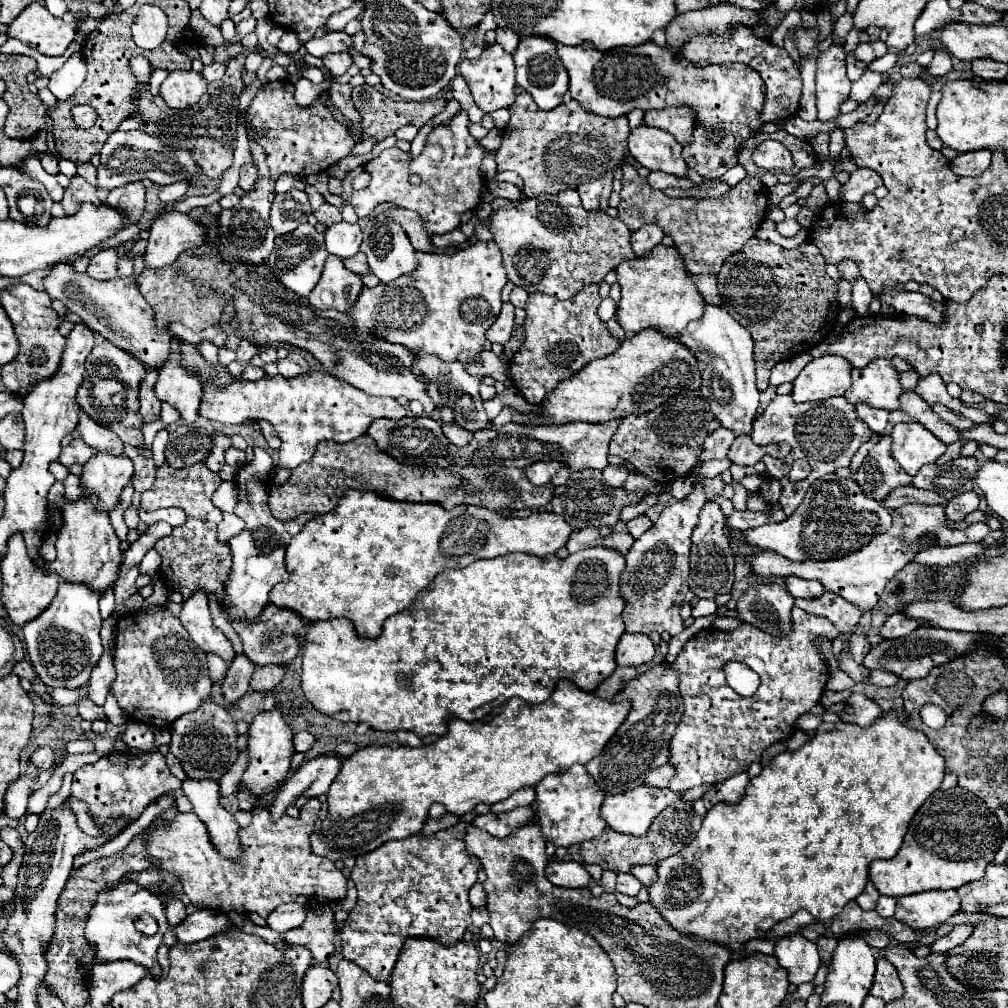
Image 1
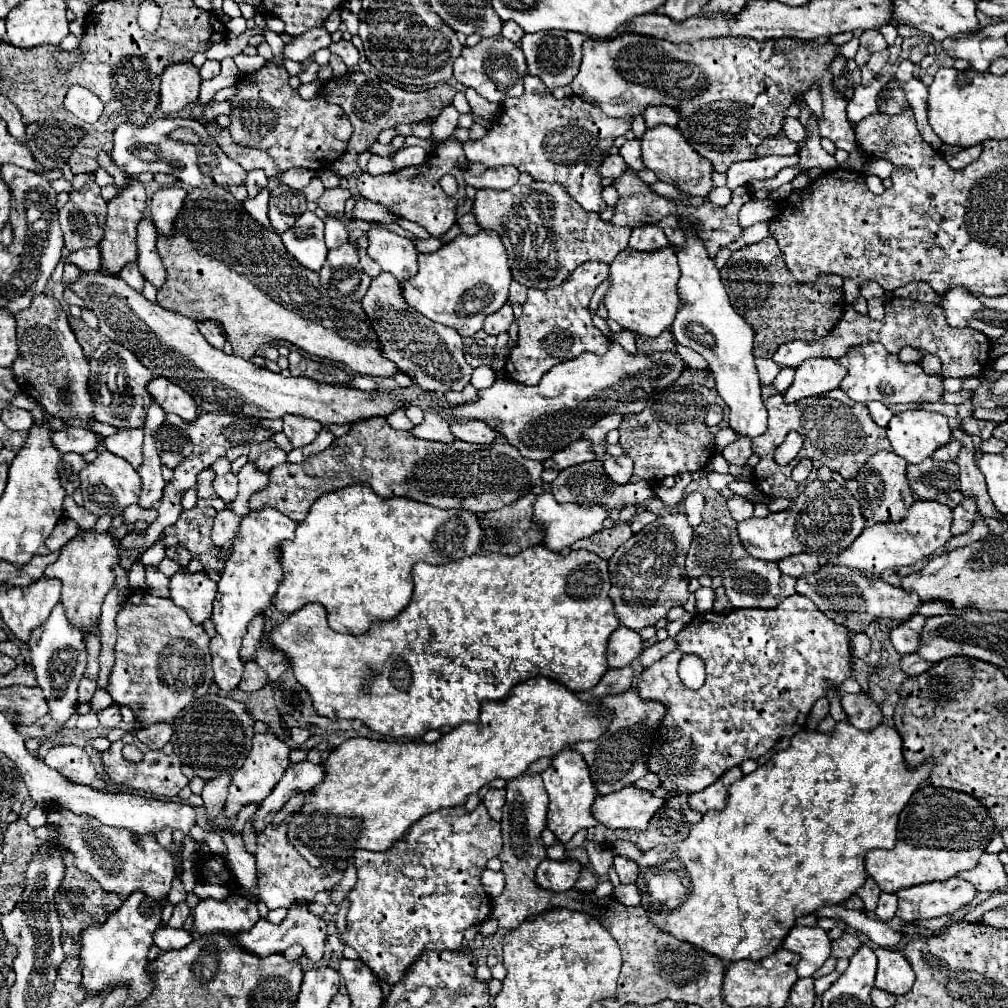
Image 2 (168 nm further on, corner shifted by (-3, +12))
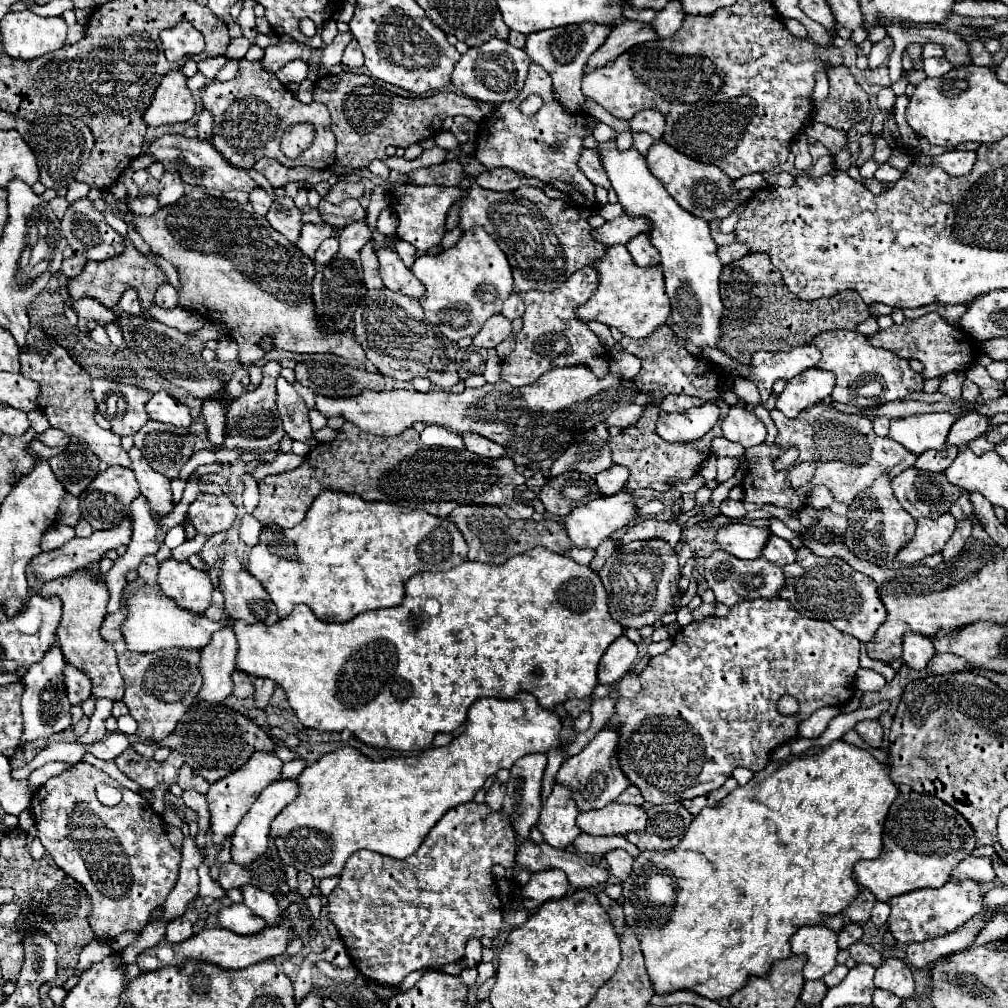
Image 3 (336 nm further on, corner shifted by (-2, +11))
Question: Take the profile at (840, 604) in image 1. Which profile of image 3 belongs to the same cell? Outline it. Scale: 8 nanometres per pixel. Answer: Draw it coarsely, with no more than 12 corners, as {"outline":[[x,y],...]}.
{"outline":[[807,547],[779,593],[869,643],[887,617],[875,581]]}

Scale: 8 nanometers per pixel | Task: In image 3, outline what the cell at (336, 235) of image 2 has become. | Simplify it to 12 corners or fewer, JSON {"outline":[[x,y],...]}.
{"outline":[[323,241],[315,253],[315,265],[325,265],[335,257],[339,241]]}

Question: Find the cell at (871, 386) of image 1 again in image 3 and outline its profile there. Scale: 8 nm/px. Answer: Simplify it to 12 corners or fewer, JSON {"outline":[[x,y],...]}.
{"outline":[[857,331],[809,345],[837,377],[831,399],[877,407],[923,391],[907,359]]}

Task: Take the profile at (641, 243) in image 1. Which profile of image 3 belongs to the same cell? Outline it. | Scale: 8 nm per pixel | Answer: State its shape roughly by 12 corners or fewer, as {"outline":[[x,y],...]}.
{"outline":[[641,233],[629,243],[633,263],[659,265],[657,249]]}

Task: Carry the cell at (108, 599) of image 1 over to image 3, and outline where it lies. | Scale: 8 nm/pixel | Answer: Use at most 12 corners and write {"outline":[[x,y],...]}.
{"outline":[[75,667],[63,669],[63,683],[71,705],[89,695],[89,681]]}

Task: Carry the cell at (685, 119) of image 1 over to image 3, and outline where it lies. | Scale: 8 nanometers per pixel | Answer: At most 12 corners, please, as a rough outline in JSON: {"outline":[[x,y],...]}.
{"outline":[[659,111],[637,113],[629,121],[631,133],[661,139],[665,117]]}

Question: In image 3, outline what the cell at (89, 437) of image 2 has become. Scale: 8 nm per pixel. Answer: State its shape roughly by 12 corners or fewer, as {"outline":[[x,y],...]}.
{"outline":[[49,427],[39,435],[47,447],[65,449],[69,437],[61,429]]}

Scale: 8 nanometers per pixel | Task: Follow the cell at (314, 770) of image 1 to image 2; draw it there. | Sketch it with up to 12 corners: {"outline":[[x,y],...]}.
{"outline":[[290,764],[282,780],[252,818],[264,830],[272,816],[298,792],[326,776],[324,764]]}

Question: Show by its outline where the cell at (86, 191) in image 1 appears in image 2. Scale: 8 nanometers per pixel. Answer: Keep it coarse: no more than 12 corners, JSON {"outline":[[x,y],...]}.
{"outline":[[90,182],[58,212],[70,252],[102,240],[106,202]]}

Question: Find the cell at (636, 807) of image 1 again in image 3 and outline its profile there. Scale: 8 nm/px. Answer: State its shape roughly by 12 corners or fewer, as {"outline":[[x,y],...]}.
{"outline":[[617,803],[577,817],[589,835],[643,831],[645,809]]}

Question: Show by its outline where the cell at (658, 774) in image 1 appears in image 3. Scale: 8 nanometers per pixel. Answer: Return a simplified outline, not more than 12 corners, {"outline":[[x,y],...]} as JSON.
{"outline":[[627,787],[615,803],[637,805],[645,801],[641,799],[641,791],[637,787]]}

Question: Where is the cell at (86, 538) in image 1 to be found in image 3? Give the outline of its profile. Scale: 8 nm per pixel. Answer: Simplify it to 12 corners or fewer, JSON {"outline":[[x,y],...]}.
{"outline":[[81,569],[43,585],[63,617],[65,661],[91,679],[93,699],[123,699],[113,647],[99,627],[109,593]]}

